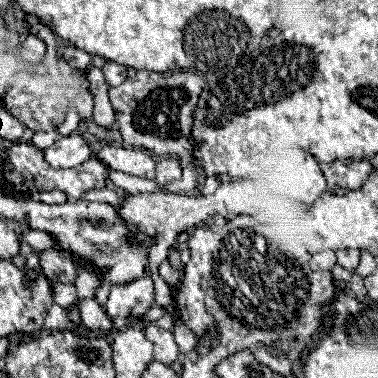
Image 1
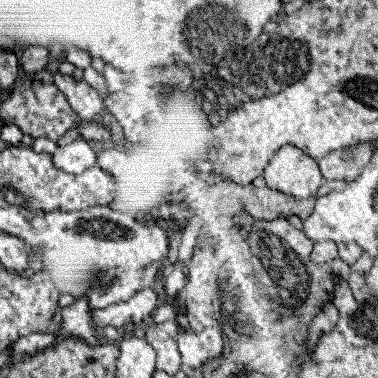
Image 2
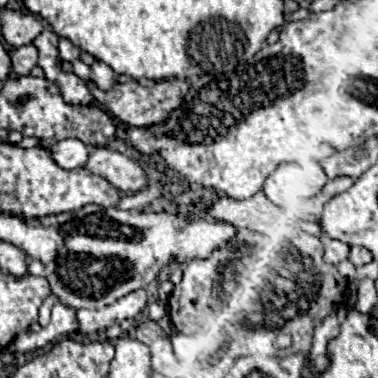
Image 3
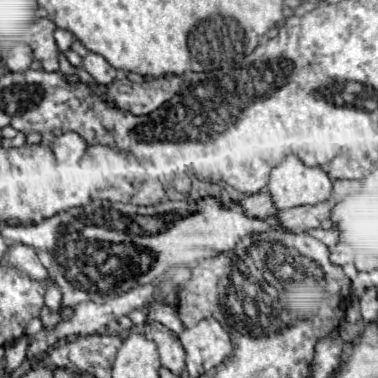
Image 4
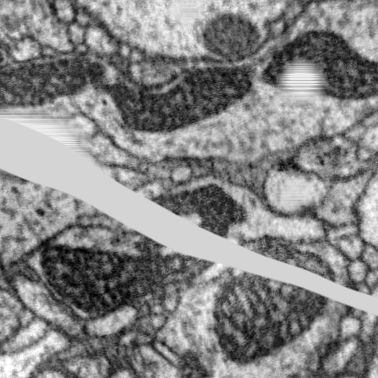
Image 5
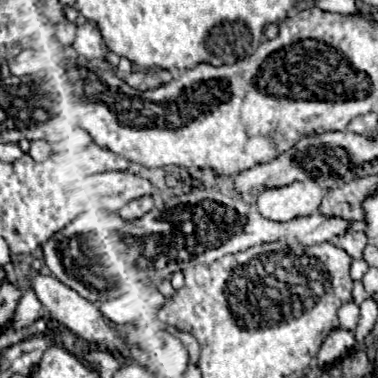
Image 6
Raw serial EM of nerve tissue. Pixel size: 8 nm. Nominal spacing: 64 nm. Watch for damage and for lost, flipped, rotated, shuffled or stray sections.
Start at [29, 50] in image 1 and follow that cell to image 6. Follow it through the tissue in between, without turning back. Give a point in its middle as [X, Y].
[27, 62]

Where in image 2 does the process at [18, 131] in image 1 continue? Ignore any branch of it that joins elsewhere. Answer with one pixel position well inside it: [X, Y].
[11, 135]

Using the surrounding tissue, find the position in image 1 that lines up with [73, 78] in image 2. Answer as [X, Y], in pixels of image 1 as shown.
[70, 71]

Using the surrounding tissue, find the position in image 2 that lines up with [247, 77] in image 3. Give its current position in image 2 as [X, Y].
[247, 64]

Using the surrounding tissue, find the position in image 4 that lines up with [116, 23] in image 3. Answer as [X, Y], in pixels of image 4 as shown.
[114, 18]

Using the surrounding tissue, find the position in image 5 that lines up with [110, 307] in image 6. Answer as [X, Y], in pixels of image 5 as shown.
[101, 319]

